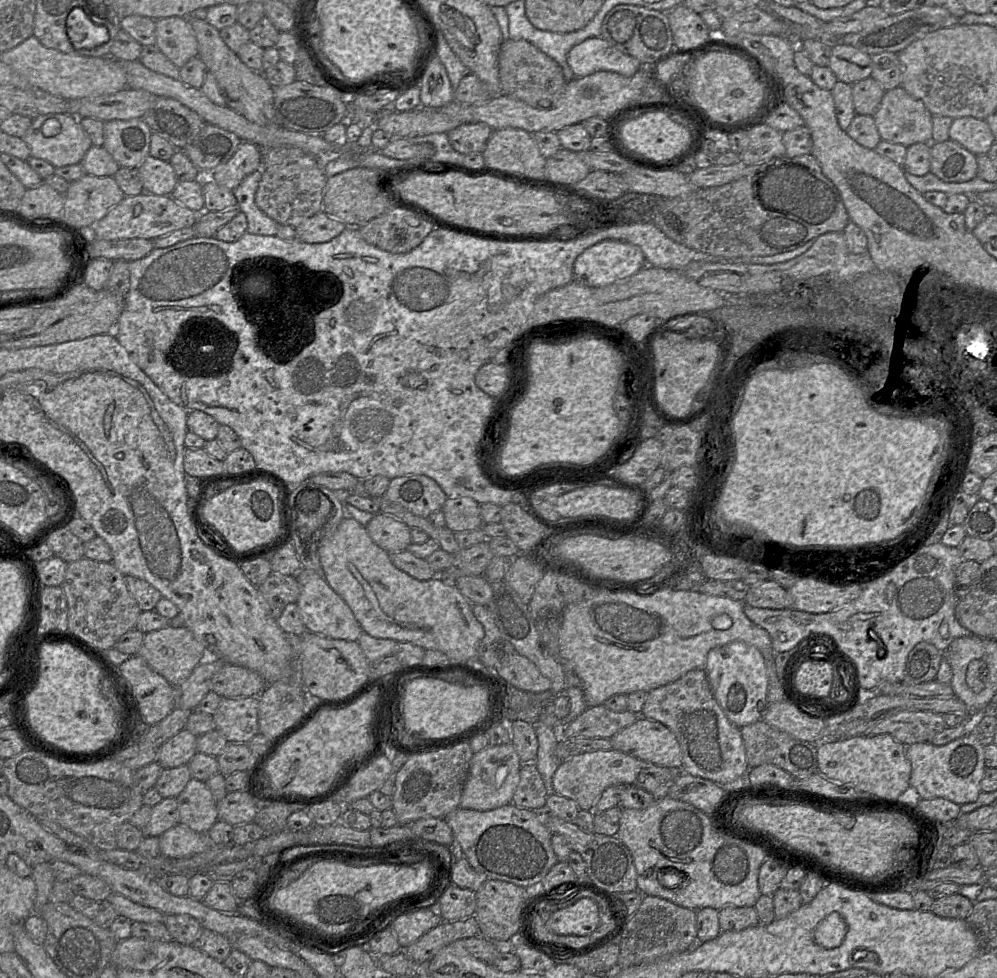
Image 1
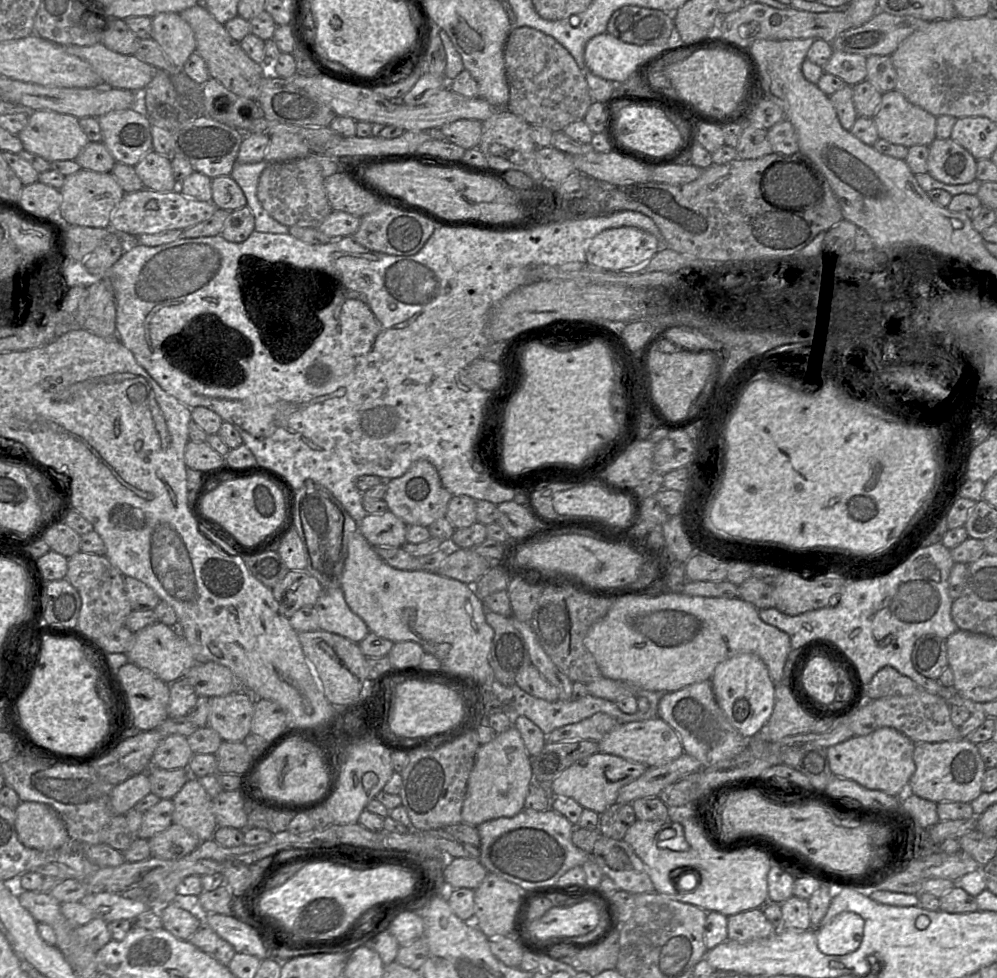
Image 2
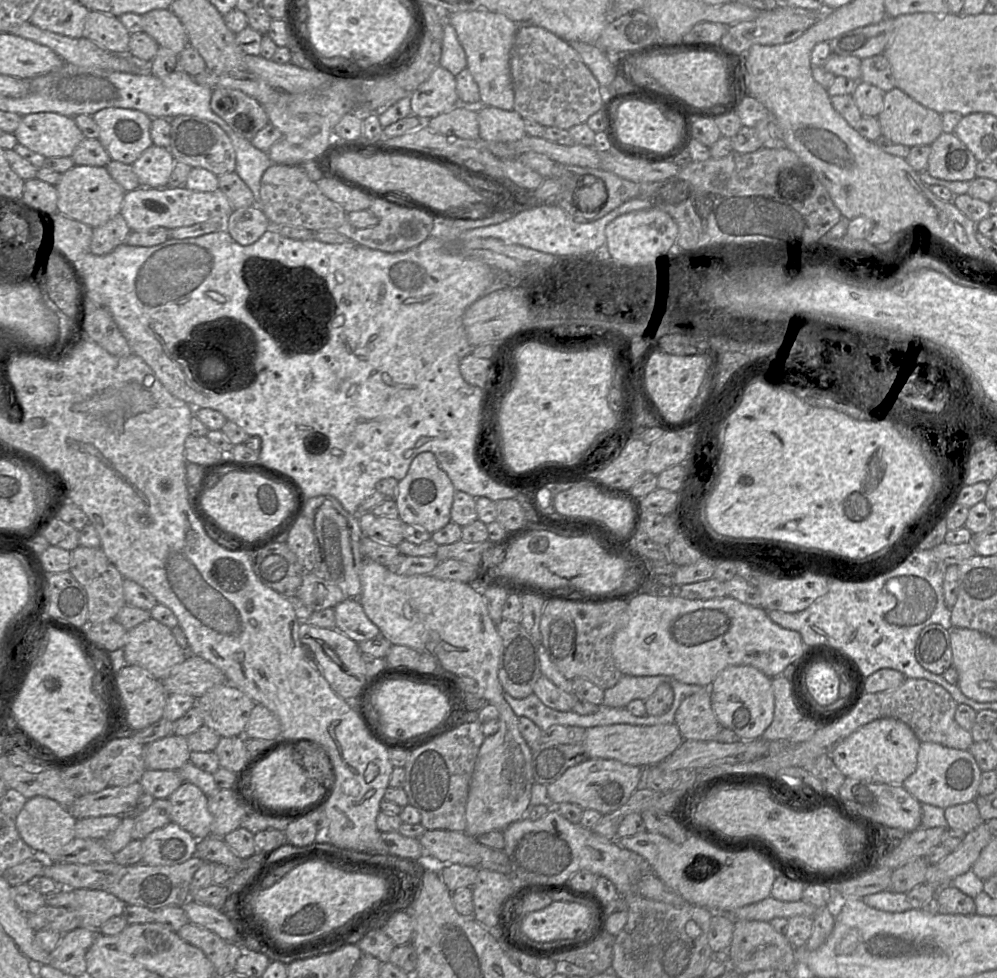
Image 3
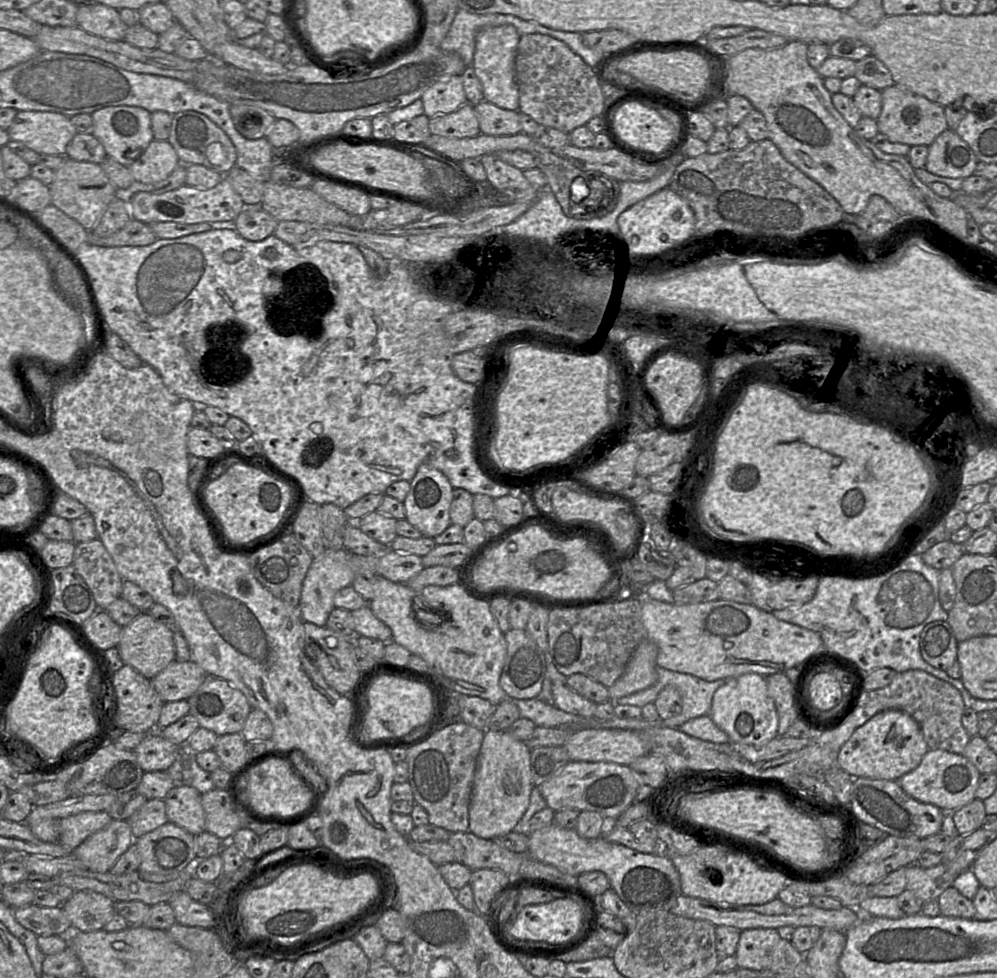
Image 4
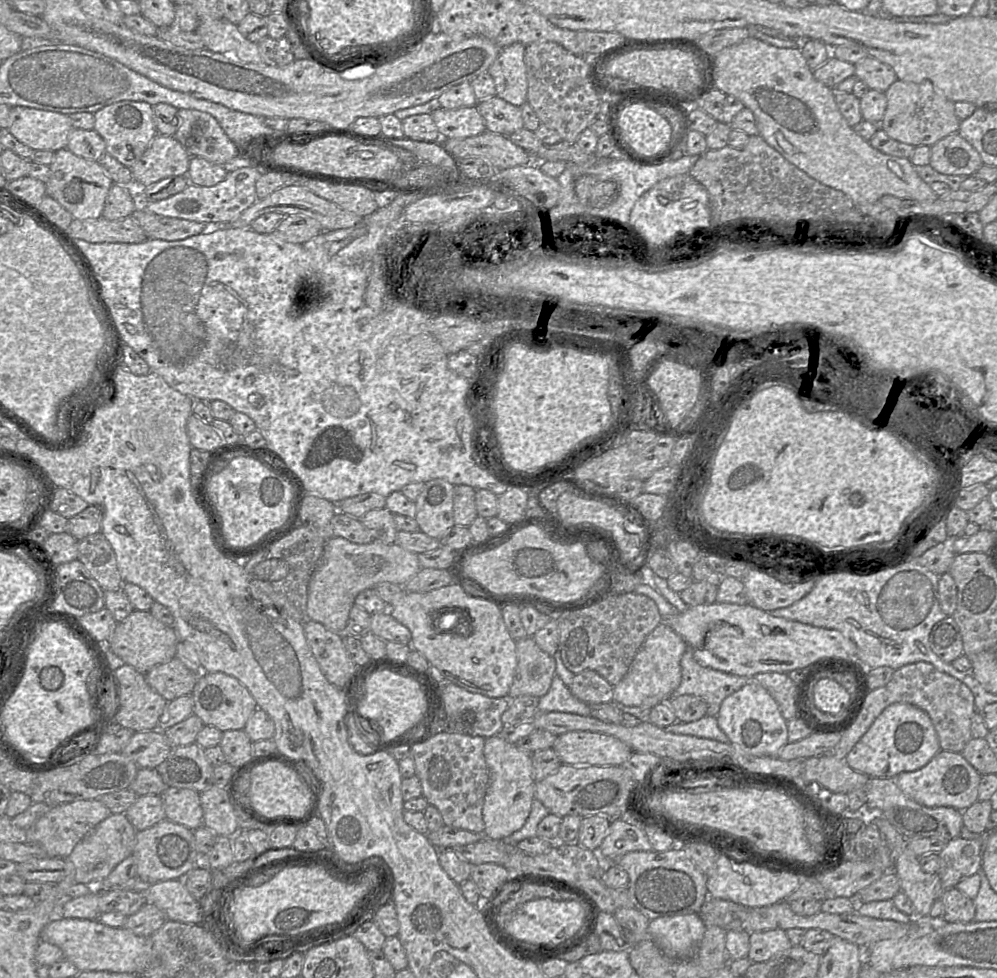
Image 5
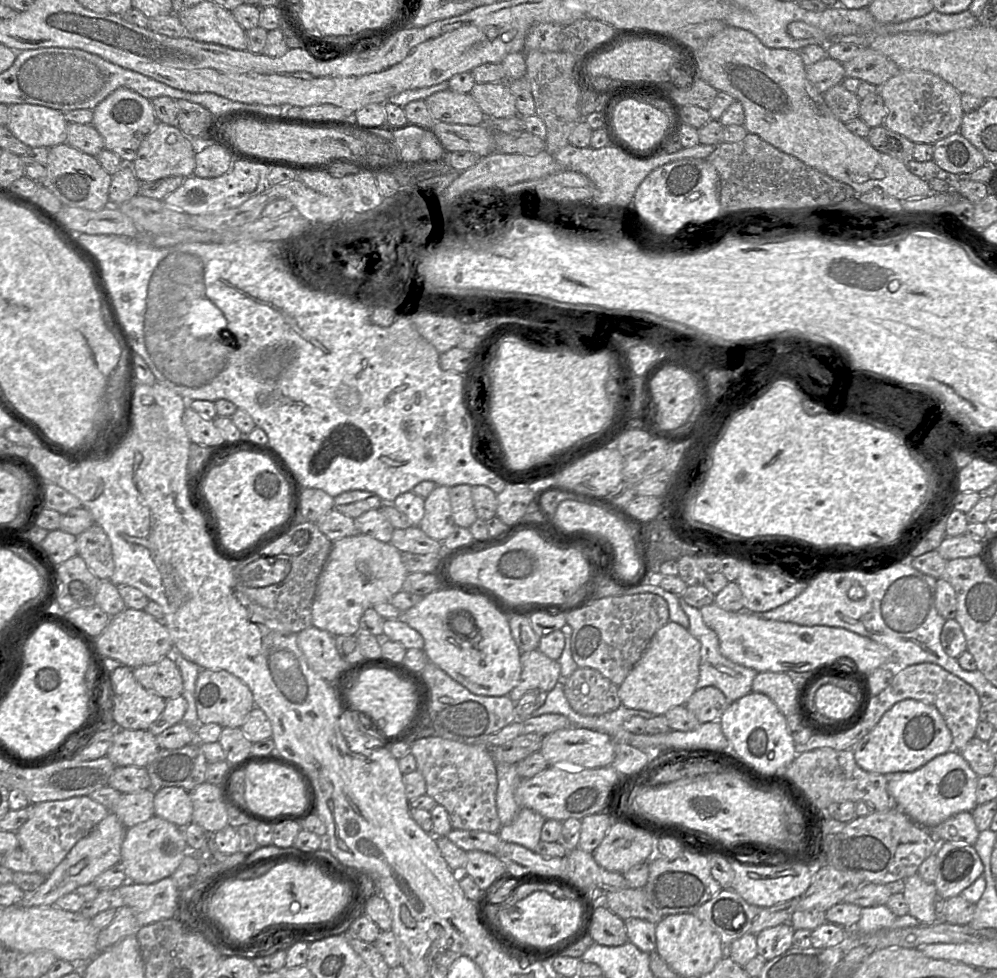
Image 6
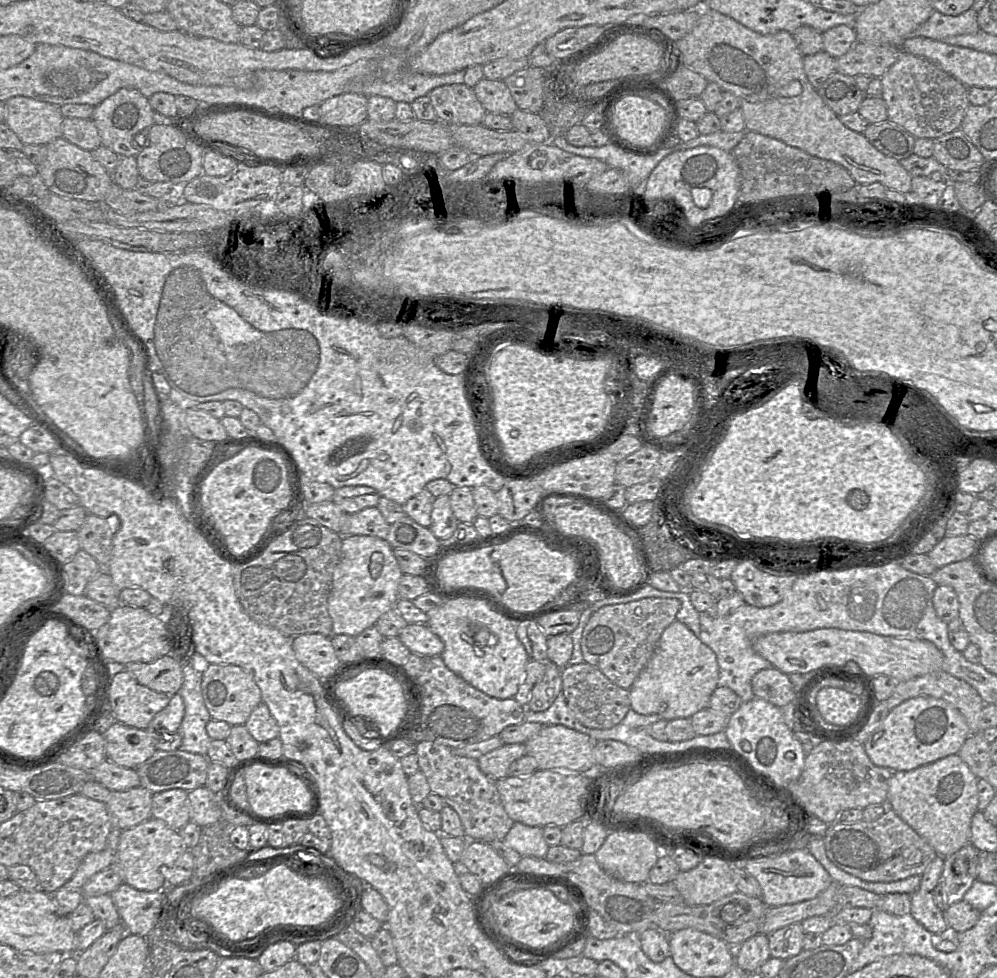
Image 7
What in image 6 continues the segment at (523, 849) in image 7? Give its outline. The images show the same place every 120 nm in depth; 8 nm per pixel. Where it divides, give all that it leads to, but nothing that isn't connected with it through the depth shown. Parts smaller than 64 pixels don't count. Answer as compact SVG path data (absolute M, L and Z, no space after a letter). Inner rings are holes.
M520 808L517 816L509 825L503 825L498 832L504 842L519 844L531 851L541 841L541 830L546 819L529 808Z

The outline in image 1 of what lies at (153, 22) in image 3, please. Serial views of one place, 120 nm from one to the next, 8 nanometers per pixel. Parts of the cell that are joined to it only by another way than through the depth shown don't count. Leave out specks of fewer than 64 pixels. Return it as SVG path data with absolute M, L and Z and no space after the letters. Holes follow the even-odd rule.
M187 18L155 20L155 46L177 68L198 56L198 44Z

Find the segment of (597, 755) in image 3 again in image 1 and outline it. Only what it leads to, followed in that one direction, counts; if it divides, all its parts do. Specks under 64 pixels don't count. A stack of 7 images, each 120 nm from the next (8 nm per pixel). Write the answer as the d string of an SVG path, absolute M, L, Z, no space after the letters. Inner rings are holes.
M639 716L635 723L619 731L610 741L613 750L659 766L682 768L682 750L676 735L656 720Z

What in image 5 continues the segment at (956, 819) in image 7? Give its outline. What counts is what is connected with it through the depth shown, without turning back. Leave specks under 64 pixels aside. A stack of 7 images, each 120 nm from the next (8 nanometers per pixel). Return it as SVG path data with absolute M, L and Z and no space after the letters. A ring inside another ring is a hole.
M941 749L922 768L901 772L891 779L908 797L923 806L947 806L964 811L978 800L980 778L980 773L963 757L961 752Z

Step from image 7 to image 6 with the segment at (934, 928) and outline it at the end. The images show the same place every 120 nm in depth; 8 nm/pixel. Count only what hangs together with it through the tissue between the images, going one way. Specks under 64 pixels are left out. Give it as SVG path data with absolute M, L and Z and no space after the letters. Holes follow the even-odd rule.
M918 873L905 879L904 898L911 916L922 924L932 925L938 921L935 913L937 890L934 883L924 881Z

